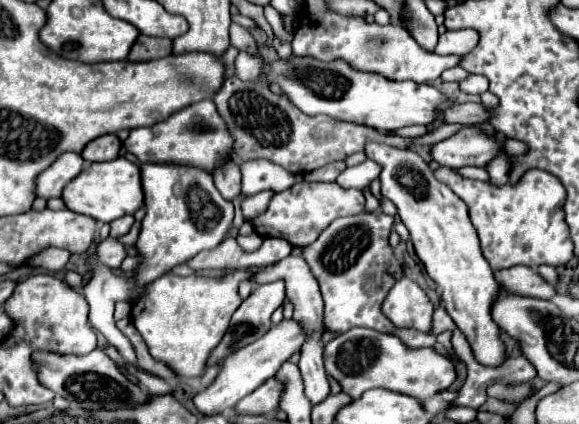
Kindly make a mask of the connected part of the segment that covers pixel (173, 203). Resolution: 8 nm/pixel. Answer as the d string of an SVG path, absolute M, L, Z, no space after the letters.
M141 164L145 190L145 218L135 242L141 262L135 266L135 292L131 302L137 302L149 282L167 274L171 268L189 262L201 250L217 248L229 234L233 224L233 204L221 198L213 178L197 168L171 164Z

